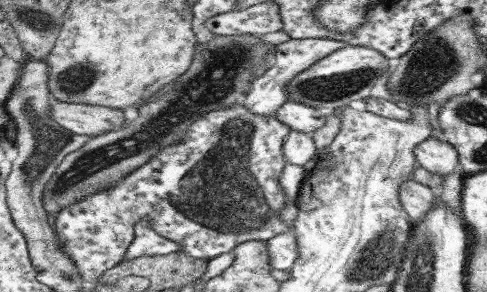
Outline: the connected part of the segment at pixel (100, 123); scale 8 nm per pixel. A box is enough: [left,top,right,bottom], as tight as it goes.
[49,99,126,136]

